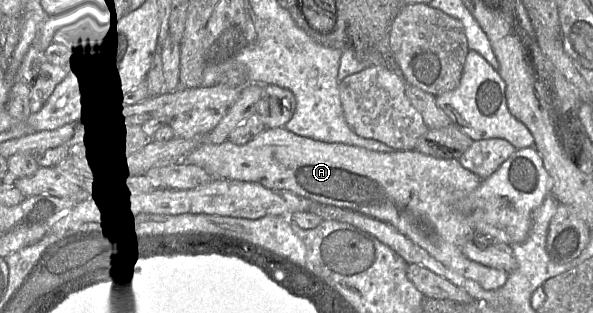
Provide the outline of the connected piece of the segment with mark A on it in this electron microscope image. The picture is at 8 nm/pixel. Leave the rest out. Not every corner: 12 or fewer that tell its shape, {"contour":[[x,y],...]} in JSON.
{"contour":[[267,128],[181,161],[394,227],[446,268],[478,236],[438,196],[482,182],[457,159],[377,152]]}

